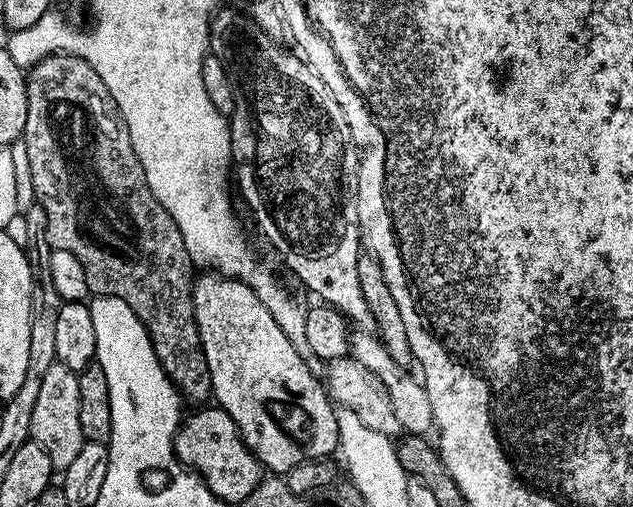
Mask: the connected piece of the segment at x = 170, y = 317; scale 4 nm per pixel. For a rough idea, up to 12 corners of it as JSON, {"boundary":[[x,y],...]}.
{"boundary":[[92,64],[26,79],[51,247],[209,391],[196,266]]}

